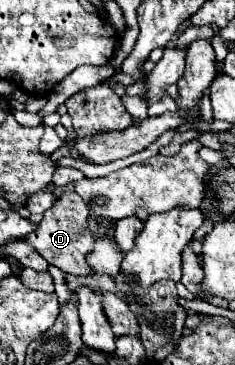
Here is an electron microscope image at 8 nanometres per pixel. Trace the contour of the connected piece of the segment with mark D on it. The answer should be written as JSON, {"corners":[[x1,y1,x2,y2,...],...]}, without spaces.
{"corners":[[74,191,64,193,56,199,56,203,44,213,44,219,40,221,38,229,26,237,30,245,38,249,38,253,50,263,62,269,64,273,72,275,92,275,92,267,88,267,86,255,92,251,94,235,88,231,88,207,84,205,84,199,76,195]]}

